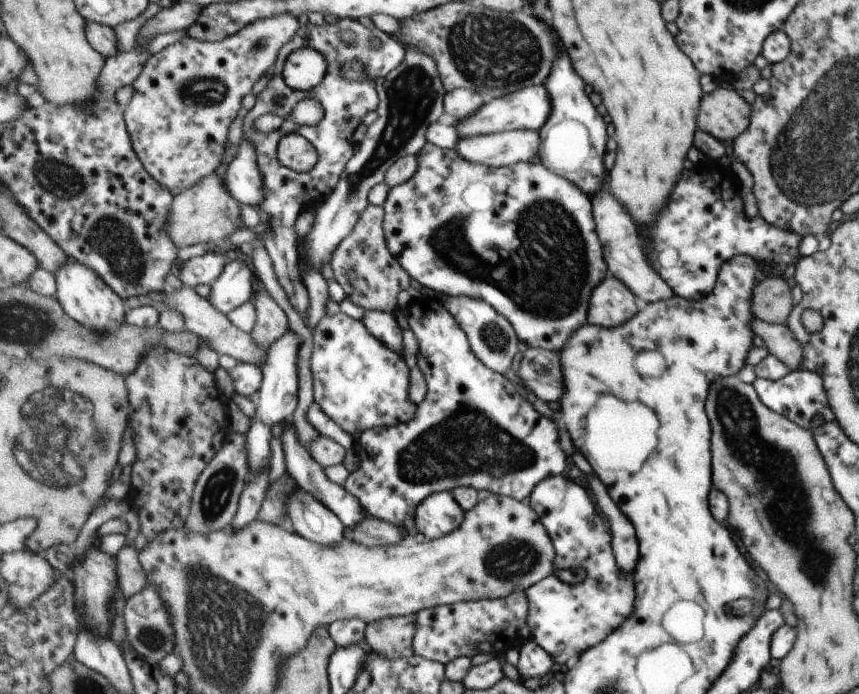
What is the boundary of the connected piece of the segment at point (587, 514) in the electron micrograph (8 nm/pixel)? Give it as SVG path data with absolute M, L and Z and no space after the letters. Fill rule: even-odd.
M566 474L545 478L533 489L527 502L540 515L541 522L544 523L556 547L555 570L581 568L585 573L581 582L567 584L559 580L554 572L527 591L530 601L527 624L531 628L531 638L547 650L557 665L570 667L583 653L600 645L615 633L617 628L635 612L635 598L637 598L635 582L633 582L635 574L629 573L627 576L620 569L612 545L612 532L609 532L607 522L599 514L593 498L589 496L589 492L583 488L583 485L575 484Z

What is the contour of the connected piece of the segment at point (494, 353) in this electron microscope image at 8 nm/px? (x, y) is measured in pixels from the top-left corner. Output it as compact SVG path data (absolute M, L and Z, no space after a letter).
M467 295L449 296L443 304L468 334L472 349L481 359L481 362L484 362L494 371L505 374L511 368L511 364L519 352L520 336L513 323L489 302L485 302L485 299L476 299Z

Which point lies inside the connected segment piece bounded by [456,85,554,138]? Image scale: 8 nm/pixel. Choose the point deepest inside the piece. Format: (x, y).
(530, 108)

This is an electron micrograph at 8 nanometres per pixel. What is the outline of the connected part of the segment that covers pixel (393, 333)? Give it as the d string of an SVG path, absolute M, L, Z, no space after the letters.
M365 310L362 321L365 326L390 349L403 350L403 329L397 323L396 314Z

